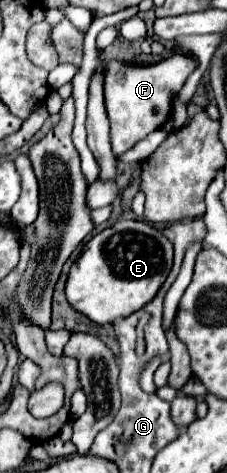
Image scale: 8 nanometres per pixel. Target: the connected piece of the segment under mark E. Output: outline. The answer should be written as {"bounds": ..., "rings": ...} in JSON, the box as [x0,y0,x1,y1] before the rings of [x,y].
{"bounds":[66,219,174,325],"rings":[[[122,219],[116,225],[104,229],[96,237],[92,237],[84,245],[80,259],[70,267],[70,275],[66,281],[68,303],[76,311],[80,311],[82,315],[86,315],[88,319],[92,319],[94,323],[100,323],[100,325],[112,323],[118,317],[132,315],[156,297],[158,289],[162,287],[162,283],[166,281],[166,277],[172,269],[172,261],[174,261],[174,247],[162,231],[146,225],[146,221],[124,221]]]}

